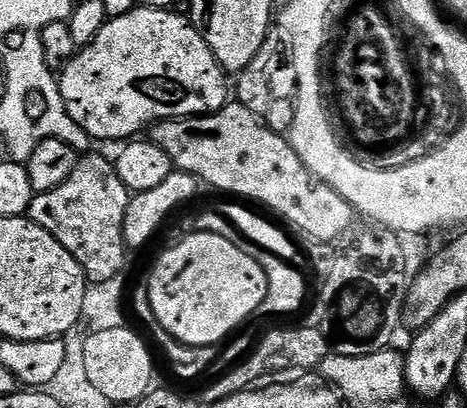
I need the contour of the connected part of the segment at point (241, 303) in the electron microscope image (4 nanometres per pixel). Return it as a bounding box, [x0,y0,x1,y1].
[144,232,268,346]

